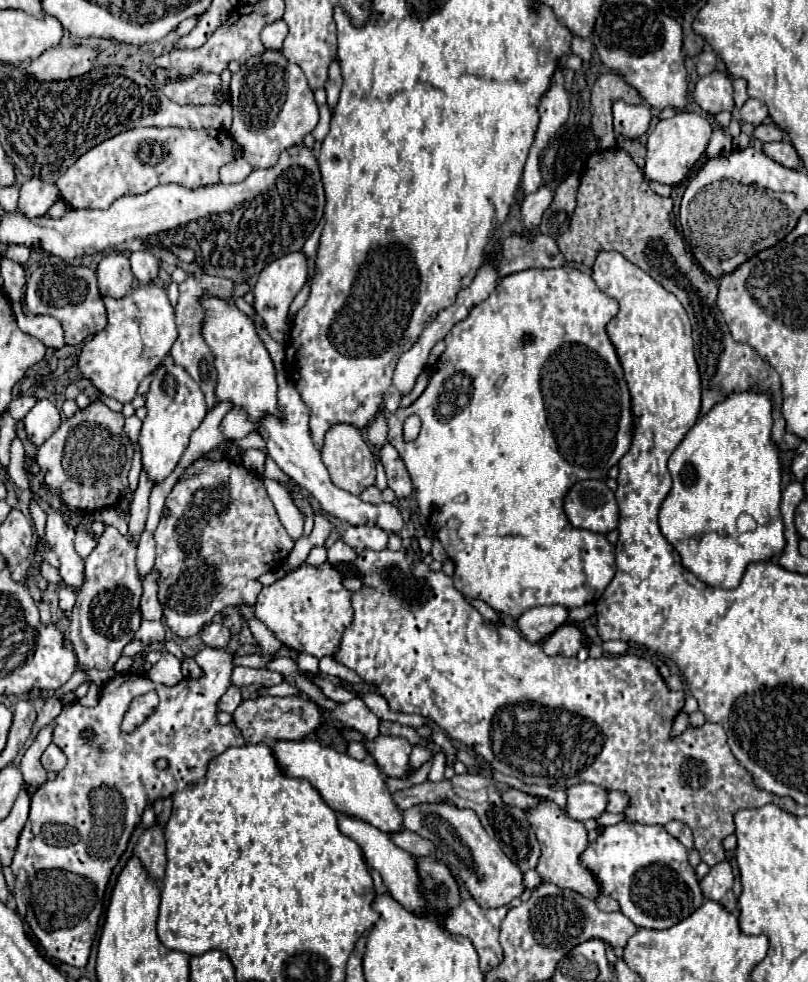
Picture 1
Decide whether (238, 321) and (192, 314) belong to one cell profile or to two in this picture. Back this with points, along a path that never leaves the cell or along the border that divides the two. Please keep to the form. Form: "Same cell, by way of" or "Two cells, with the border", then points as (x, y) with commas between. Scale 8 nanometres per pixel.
Two cells, with the border (214, 358), (211, 349), (209, 349), (201, 335), (200, 328), (203, 324), (204, 313), (199, 299), (205, 293), (214, 293), (216, 296), (233, 300)

